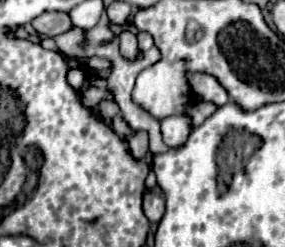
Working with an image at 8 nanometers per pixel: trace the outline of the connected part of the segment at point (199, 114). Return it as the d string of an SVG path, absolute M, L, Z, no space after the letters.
M197 101L193 105L189 105L189 115L193 119L193 125L199 127L207 117L211 117L215 113L217 105L215 103L207 103L207 101Z

